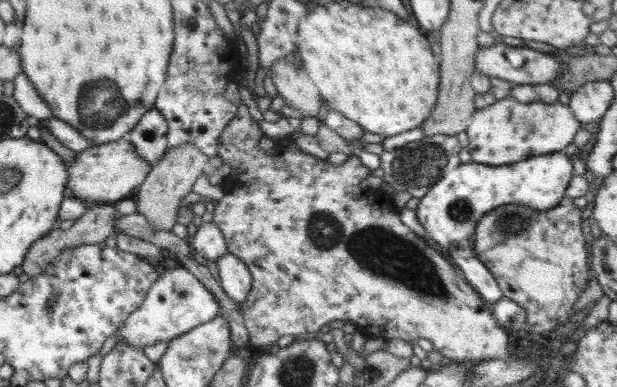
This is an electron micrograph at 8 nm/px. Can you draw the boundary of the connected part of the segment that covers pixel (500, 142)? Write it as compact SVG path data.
M505 97L482 109L476 109L465 134L469 139L467 150L473 162L503 166L527 160L529 157L559 152L573 143L580 122L573 111L563 103L522 103Z

